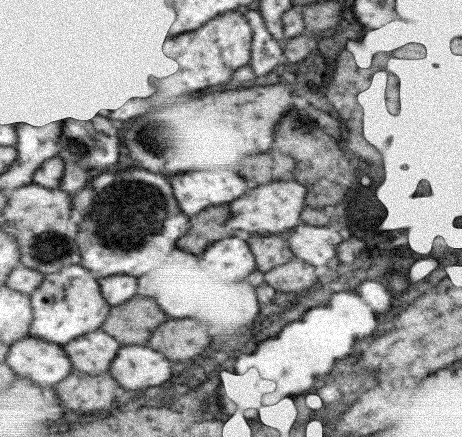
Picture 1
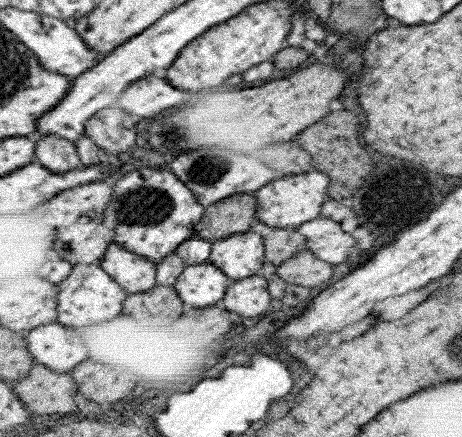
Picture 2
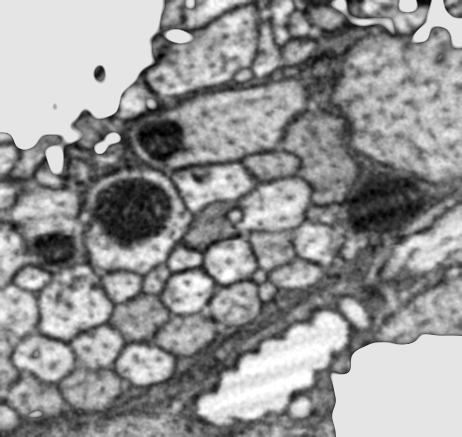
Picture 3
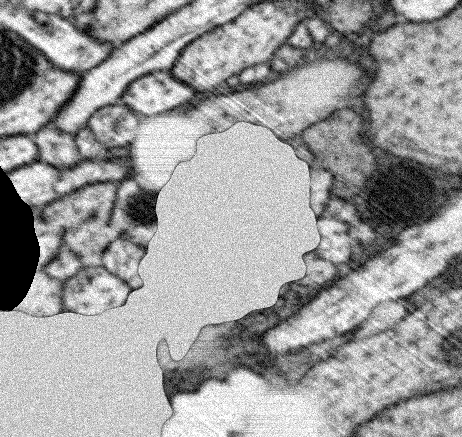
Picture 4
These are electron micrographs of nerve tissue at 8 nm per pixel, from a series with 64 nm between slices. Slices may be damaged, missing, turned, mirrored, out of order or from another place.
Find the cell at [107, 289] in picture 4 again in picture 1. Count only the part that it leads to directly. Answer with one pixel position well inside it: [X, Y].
[71, 304]

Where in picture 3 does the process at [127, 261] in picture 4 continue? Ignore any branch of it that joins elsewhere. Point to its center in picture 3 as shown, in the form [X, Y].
[123, 286]

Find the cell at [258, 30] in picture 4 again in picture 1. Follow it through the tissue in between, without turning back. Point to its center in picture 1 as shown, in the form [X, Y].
[205, 59]

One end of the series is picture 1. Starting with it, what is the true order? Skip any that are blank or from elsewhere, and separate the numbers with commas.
1, 3, 2, 4

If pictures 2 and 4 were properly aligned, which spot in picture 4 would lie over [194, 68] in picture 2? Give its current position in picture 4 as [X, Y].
[194, 68]

